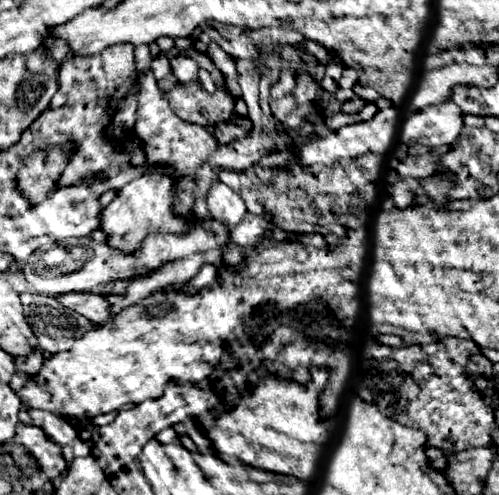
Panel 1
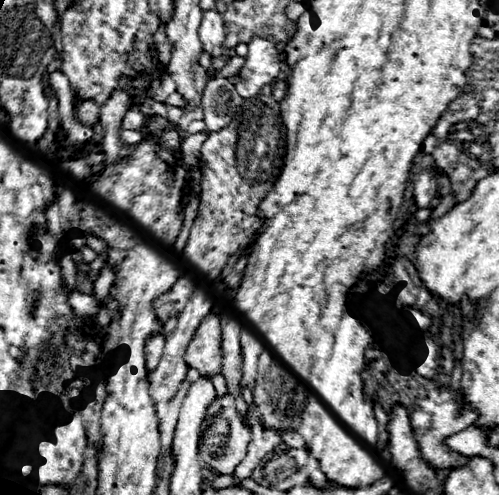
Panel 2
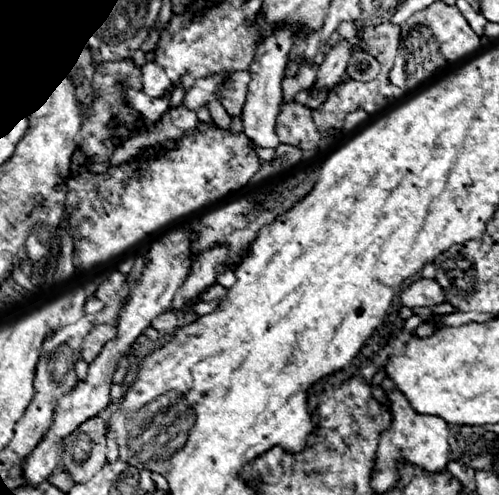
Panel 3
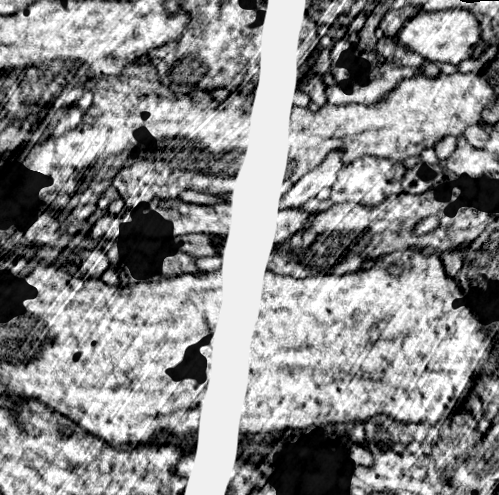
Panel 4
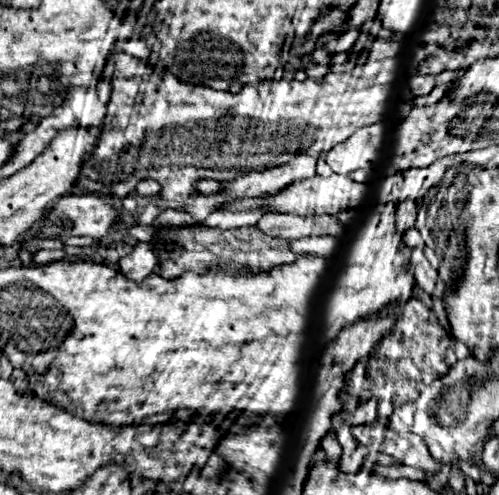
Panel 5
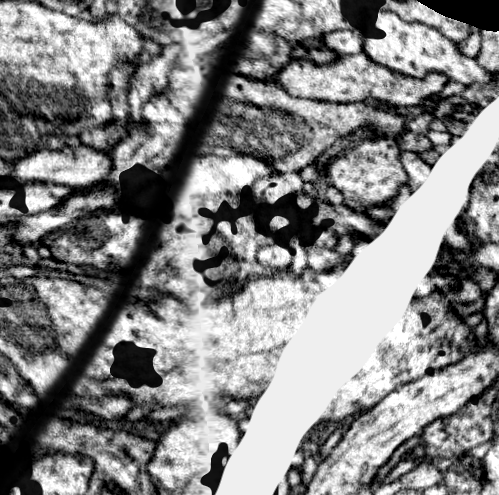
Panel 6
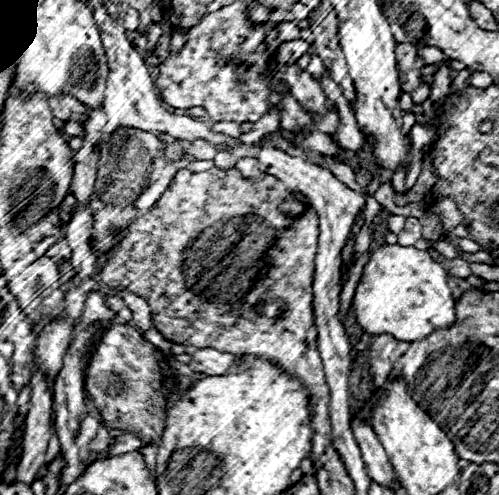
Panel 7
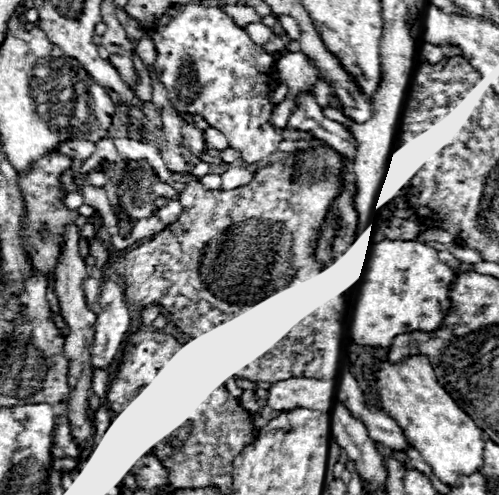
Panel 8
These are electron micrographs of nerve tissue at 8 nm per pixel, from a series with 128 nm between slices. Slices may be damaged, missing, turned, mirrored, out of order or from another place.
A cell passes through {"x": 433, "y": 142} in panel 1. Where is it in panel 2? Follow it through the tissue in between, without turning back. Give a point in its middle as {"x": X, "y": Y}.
{"x": 212, "y": 32}

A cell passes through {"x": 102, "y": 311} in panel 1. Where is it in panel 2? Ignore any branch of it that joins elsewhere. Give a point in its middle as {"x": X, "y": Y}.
{"x": 264, "y": 439}

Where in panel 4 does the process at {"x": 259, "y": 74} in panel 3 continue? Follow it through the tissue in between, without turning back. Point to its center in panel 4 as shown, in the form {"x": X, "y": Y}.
{"x": 306, "y": 189}

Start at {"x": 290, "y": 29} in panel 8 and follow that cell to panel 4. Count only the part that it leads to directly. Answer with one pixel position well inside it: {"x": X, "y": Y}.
{"x": 339, "y": 242}

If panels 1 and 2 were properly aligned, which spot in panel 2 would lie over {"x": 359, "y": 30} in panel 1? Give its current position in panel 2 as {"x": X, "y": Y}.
{"x": 89, "y": 97}

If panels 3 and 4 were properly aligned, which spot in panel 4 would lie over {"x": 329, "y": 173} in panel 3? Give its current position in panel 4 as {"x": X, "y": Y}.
{"x": 346, "y": 278}

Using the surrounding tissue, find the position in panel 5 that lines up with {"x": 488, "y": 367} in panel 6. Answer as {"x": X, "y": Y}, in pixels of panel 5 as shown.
{"x": 419, "y": 284}

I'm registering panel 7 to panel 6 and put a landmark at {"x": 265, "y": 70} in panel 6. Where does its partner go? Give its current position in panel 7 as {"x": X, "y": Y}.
{"x": 76, "y": 152}

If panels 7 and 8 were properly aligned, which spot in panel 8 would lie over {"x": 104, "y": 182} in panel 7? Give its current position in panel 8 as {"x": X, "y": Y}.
{"x": 115, "y": 207}

